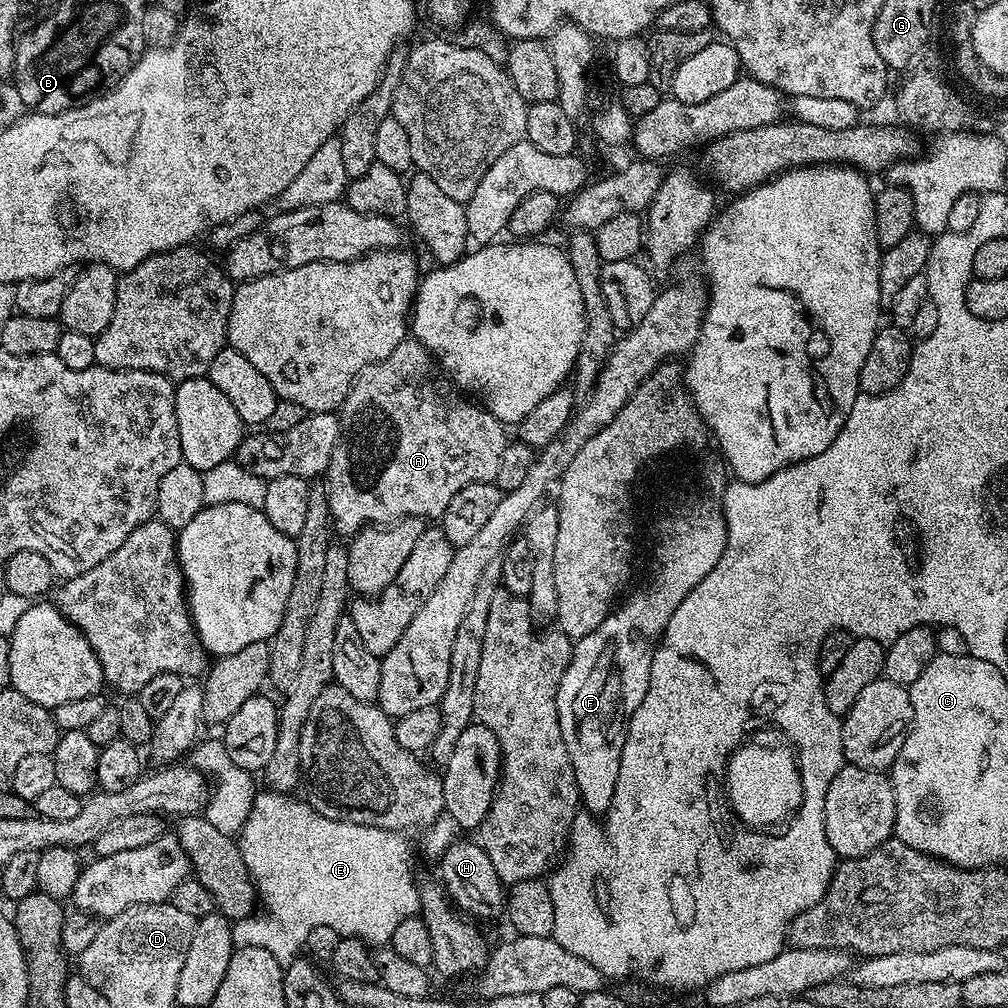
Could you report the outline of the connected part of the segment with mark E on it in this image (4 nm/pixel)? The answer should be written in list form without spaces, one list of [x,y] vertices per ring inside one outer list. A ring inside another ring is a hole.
[[[223,739],[197,743],[191,749],[191,756],[191,767],[203,772],[210,781],[208,805],[202,815],[221,834],[235,837],[236,832],[240,832],[238,843],[242,862],[246,862],[246,870],[250,870],[250,878],[256,883],[259,903],[268,907],[268,916],[253,914],[233,923],[232,942],[236,948],[265,948],[278,958],[280,965],[287,966],[297,959],[299,952],[296,951],[304,948],[306,934],[310,934],[314,926],[331,926],[342,934],[384,932],[384,936],[390,938],[394,934],[394,924],[419,913],[420,902],[415,895],[400,896],[404,876],[412,872],[412,860],[404,856],[408,852],[408,844],[404,841],[407,839],[401,833],[326,818],[303,799],[295,800],[292,794],[263,790],[256,796],[253,773],[230,762]]]

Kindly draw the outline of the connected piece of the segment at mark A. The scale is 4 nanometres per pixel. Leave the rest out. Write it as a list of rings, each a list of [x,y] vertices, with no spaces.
[[[405,338],[394,350],[394,354],[382,358],[382,362],[374,362],[370,366],[366,366],[366,370],[359,372],[352,388],[348,391],[348,397],[344,399],[344,403],[338,409],[338,415],[340,418],[340,441],[334,450],[326,473],[326,481],[328,480],[326,491],[335,531],[339,535],[341,532],[345,538],[355,536],[361,528],[395,524],[397,520],[404,520],[408,516],[443,517],[446,506],[450,506],[450,498],[454,498],[454,494],[458,494],[458,490],[471,484],[486,484],[495,481],[498,474],[498,462],[502,462],[504,447],[510,443],[509,437],[504,437],[505,425],[501,424],[498,418],[494,418],[494,414],[490,414],[479,403],[461,395],[456,385],[444,375],[440,365],[432,359],[426,346],[422,346],[414,338]]]

